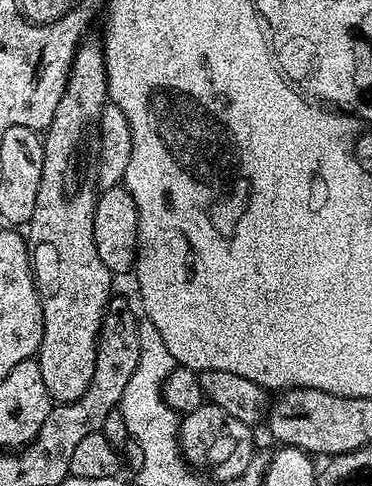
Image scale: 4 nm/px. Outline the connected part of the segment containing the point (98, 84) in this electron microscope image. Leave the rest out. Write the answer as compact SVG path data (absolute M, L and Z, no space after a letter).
M99 42L81 43L76 51L72 62L72 71L68 75L68 84L62 93L62 101L58 103L58 109L54 113L54 121L46 129L44 140L44 160L42 161L42 185L38 185L38 201L34 201L34 217L26 224L26 242L30 252L32 264L32 278L36 280L36 292L40 294L40 308L42 309L42 341L38 352L38 362L42 369L42 381L46 381L46 389L57 404L73 403L90 389L90 380L94 378L94 365L96 364L96 342L100 336L100 326L104 310L108 307L108 300L114 294L112 282L114 276L111 271L102 265L102 257L98 257L98 249L94 249L94 209L98 198L98 169L100 168L100 118L102 109L108 104L108 78L106 77L106 65L104 64L104 49Z

